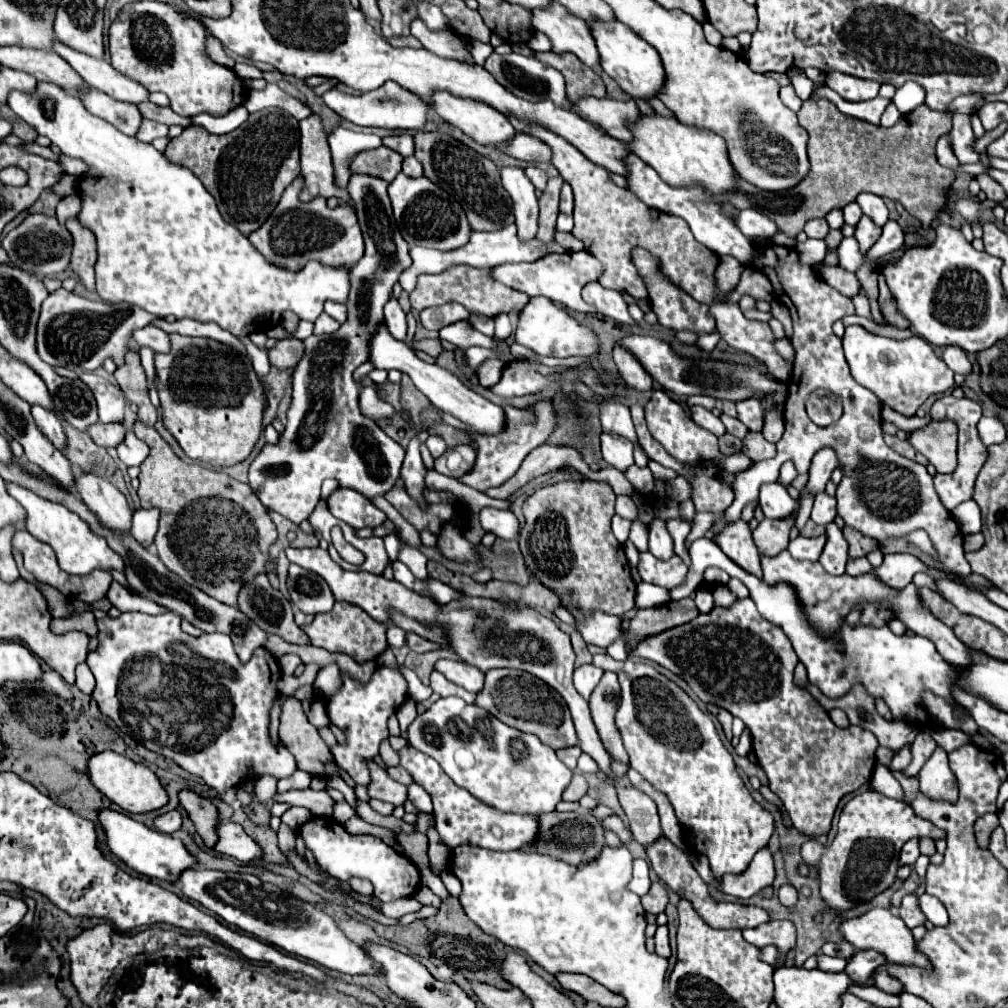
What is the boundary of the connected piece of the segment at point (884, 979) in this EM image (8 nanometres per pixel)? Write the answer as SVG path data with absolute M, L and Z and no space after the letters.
M881 966L881 968L877 970L877 974L875 974L875 984L877 984L879 990L883 990L883 992L887 992L887 994L897 994L897 992L901 992L901 984L897 984L897 980L893 980L891 976L885 976L883 966Z

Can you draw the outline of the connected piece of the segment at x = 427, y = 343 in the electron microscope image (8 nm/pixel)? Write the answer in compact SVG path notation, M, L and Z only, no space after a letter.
M421 340L421 342L413 342L413 346L421 352L427 352L429 356L437 358L441 352L443 352L443 346L441 346L441 340Z

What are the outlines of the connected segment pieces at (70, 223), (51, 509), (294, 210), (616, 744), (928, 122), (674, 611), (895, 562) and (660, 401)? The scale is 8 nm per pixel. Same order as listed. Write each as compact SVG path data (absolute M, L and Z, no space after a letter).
M77 216L67 218L67 230L73 234L73 258L71 270L79 274L87 290L95 290L95 262L97 262L97 244L89 228L85 228Z
M7 484L7 492L25 508L25 528L41 542L49 544L59 560L59 566L69 572L69 574L77 574L77 576L85 576L89 572L93 572L93 568L117 568L121 570L121 558L111 552L111 548L107 548L105 540L101 540L99 536L93 536L93 532L89 530L89 526L73 512L69 512L65 506L55 504L51 500L45 500L41 496L37 496L35 492L19 486L19 484Z
M301 176L283 192L281 202L273 210L273 216L269 216L269 220L249 236L253 248L263 254L269 264L293 272L299 272L309 260L317 260L333 268L343 264L355 264L365 252L355 208L349 204L329 208L325 204L325 198L313 198L311 202L301 204L299 192Z
M605 672L601 682L593 690L593 696L589 700L589 708L591 708L593 722L597 726L597 732L603 740L605 748L609 748L613 760L627 762L629 758L623 748L621 734L615 726L615 712L619 708L619 696L621 696L621 688L619 688L617 676L613 672Z
M821 98L821 100L805 100L801 110L797 112L797 116L799 116L799 124L809 132L809 142L807 142L807 152L809 152L809 162L811 162L809 174L797 186L793 186L785 192L765 192L761 188L755 188L749 182L745 182L743 178L737 178L737 188L733 192L725 192L723 202L735 206L737 210L753 208L753 210L763 212L777 224L777 228L781 232L785 232L793 238L803 230L805 222L827 216L833 208L845 208L847 204L855 202L855 198L861 192L873 192L881 198L901 202L903 208L911 216L921 220L923 226L931 226L931 222L937 220L937 216L941 214L941 210L947 204L947 192L951 190L951 186L955 182L955 172L937 164L937 158L935 158L937 140L951 130L951 118L953 118L951 112L931 110L922 104L917 106L913 112L905 114L893 128L885 130L883 126L875 126L865 120L845 116L837 110L837 106L833 102Z
M691 598L667 602L663 606L655 606L655 608L647 608L647 610L639 610L631 618L629 628L627 628L629 648L635 648L641 640L645 640L649 636L657 636L657 634L665 632L667 628L687 624L697 616L699 616L699 612Z
M889 554L889 556L885 556L883 564L879 568L875 568L873 572L885 586L889 586L893 590L901 590L907 584L911 584L913 576L921 570L929 572L936 579L949 579L943 572L921 566L921 562L911 554Z
M657 388L653 390L649 402L645 404L645 418L647 418L647 428L653 434L653 438L657 438L657 442L677 460L681 462L693 462L693 460L709 460L709 458L717 458L721 460L721 452L717 446L717 436L713 436L711 432L703 430L701 426L697 426L687 414L685 410L667 396L665 390Z

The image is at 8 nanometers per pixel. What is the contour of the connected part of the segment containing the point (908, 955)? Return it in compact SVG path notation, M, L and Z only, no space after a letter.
M871 908L857 918L843 920L839 926L839 932L849 944L857 946L857 950L877 950L877 952L885 954L891 964L917 964L921 968L929 968L929 960L925 960L925 956L921 956L915 948L915 940L911 936L911 930L891 910Z

